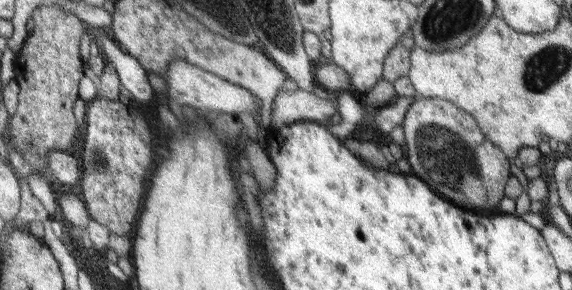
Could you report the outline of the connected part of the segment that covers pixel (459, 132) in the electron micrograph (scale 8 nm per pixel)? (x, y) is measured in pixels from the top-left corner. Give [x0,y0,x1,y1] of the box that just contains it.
[401,94,508,212]

